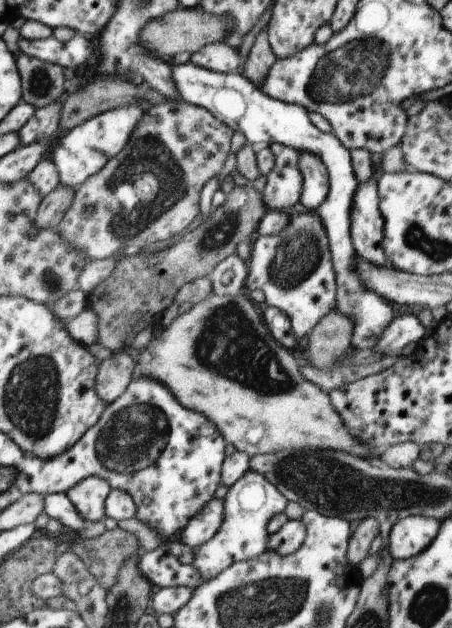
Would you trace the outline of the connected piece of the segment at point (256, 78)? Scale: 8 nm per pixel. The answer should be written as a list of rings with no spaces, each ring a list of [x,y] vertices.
[[[262,29],[257,35],[250,53],[248,53],[243,75],[246,76],[246,79],[248,79],[256,89],[261,90],[262,83],[264,83],[264,79],[266,79],[270,67],[272,67],[277,60],[278,57],[274,55],[274,51],[272,51],[268,41],[268,32],[266,29]]]

